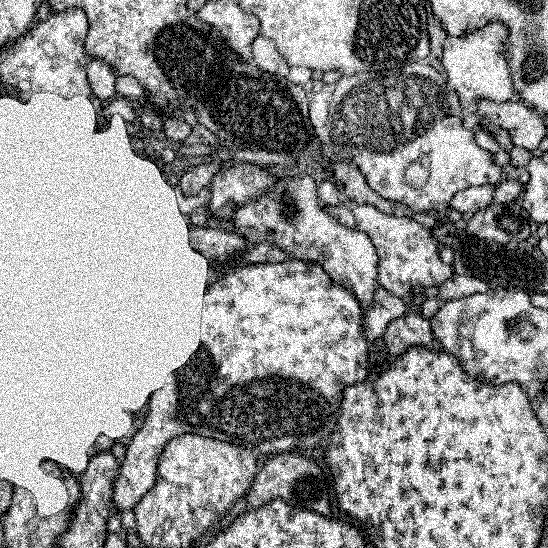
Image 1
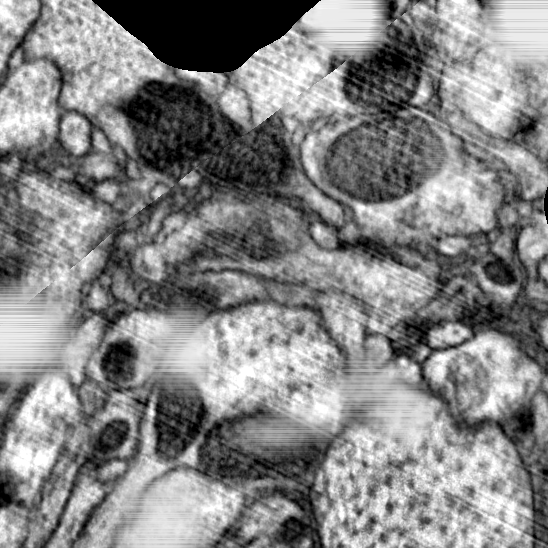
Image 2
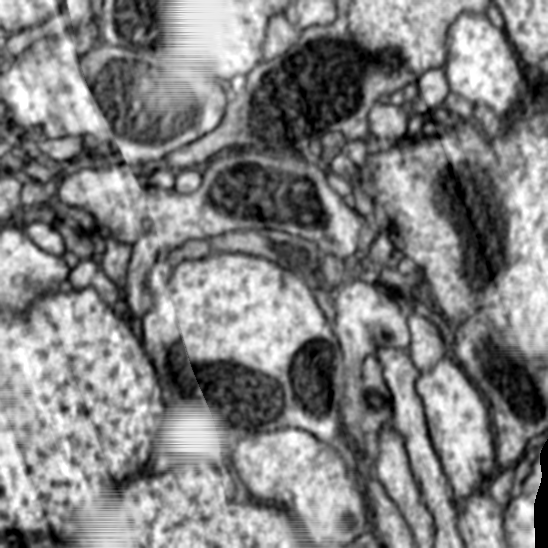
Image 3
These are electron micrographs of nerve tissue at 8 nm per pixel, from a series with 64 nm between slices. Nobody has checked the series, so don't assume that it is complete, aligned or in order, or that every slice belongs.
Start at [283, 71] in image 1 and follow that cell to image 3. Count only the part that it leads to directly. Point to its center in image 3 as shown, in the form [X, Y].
[279, 36]

